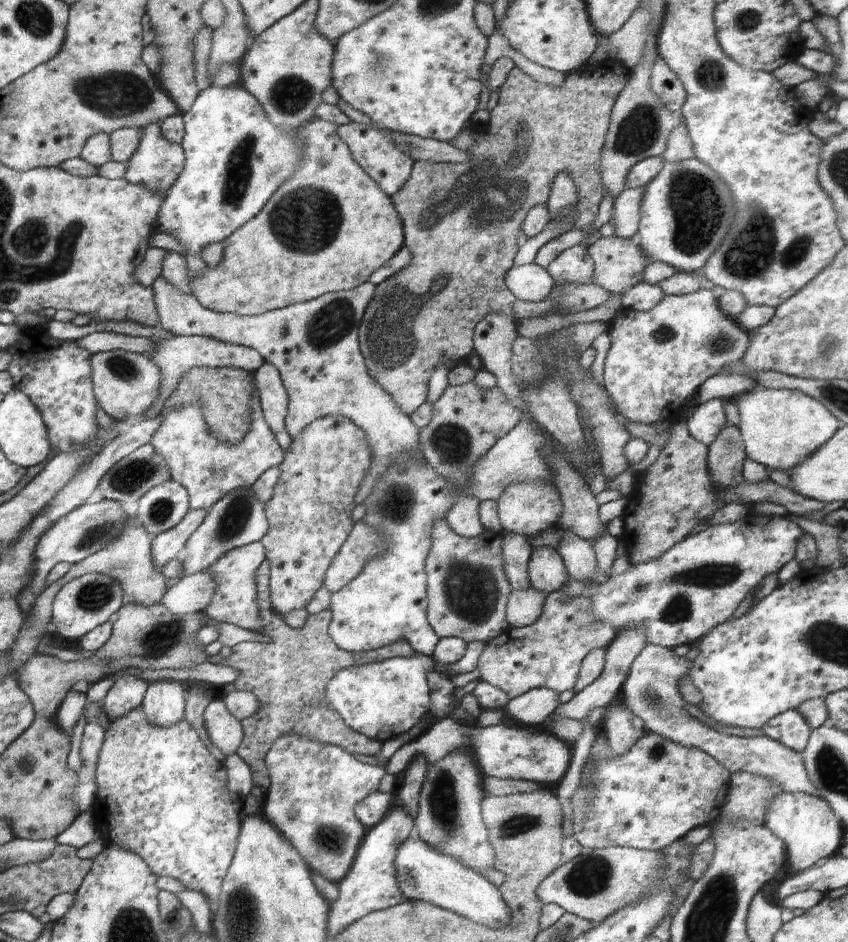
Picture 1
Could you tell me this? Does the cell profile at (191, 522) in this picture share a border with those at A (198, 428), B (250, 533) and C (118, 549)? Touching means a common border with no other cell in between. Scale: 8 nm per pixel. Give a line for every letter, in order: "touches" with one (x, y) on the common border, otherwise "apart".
A: touches (198, 508)
B: touches (191, 533)
C: touches (151, 555)

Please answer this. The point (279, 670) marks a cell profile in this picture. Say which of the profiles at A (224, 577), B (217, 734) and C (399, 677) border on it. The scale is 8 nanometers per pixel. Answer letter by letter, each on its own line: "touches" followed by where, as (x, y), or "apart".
A: touches (255, 595)
B: touches (241, 737)
C: touches (339, 713)

